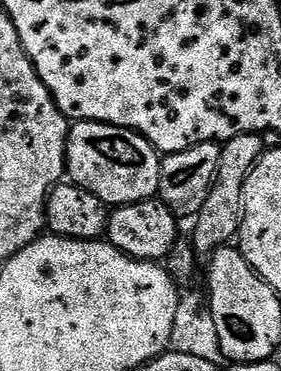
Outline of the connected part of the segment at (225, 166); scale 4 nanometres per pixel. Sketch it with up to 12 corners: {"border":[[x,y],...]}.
{"border":[[235,135],[220,148],[190,242],[211,257],[239,236],[244,182],[265,136]]}

